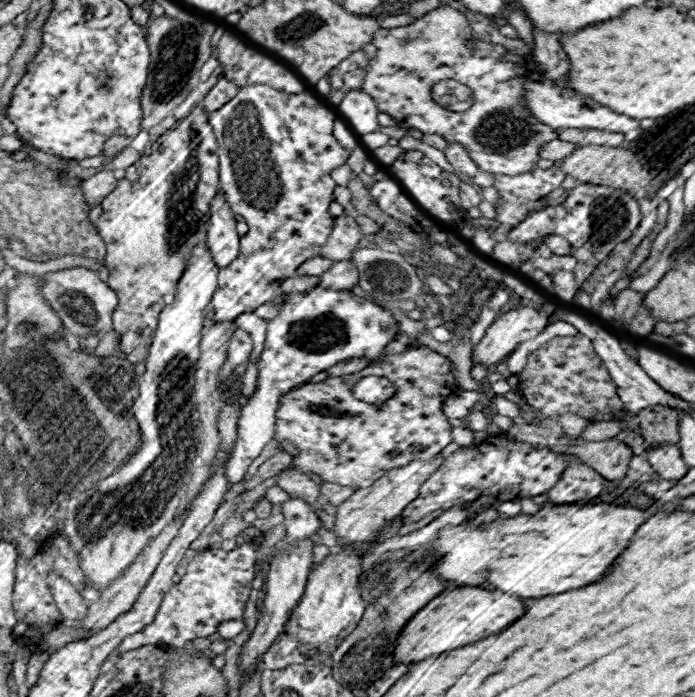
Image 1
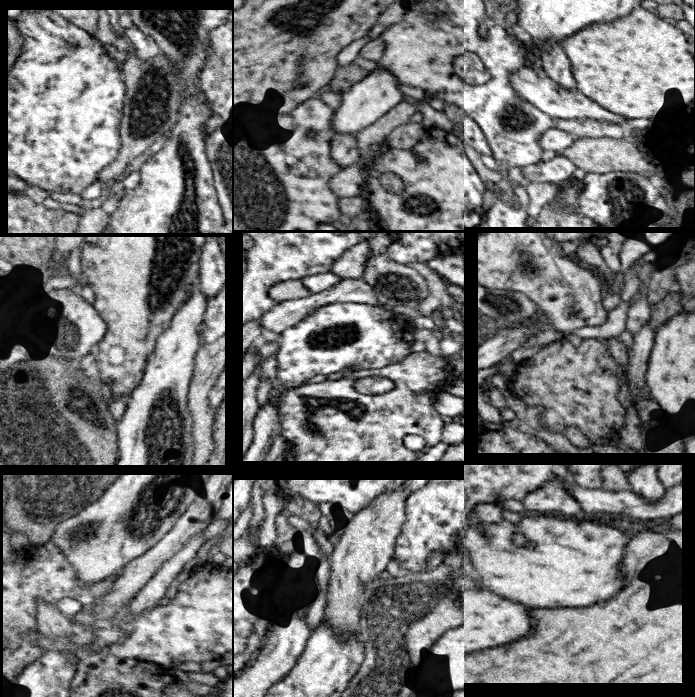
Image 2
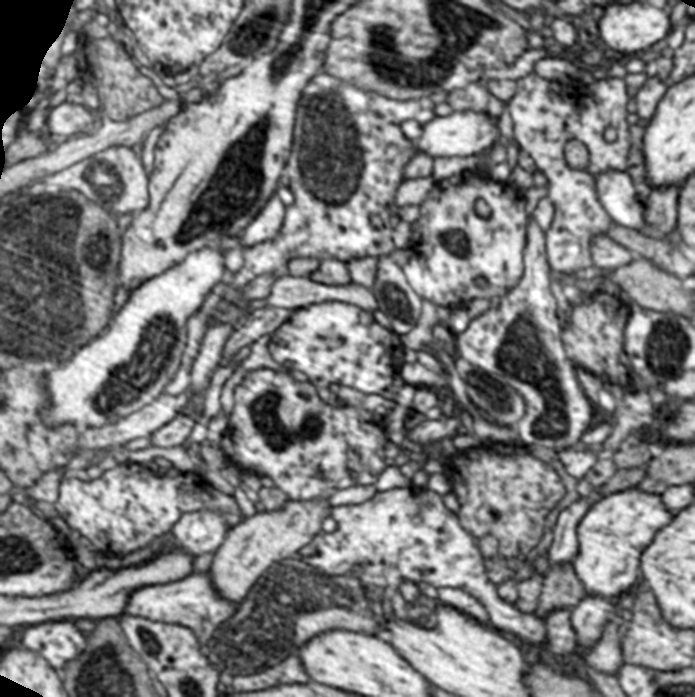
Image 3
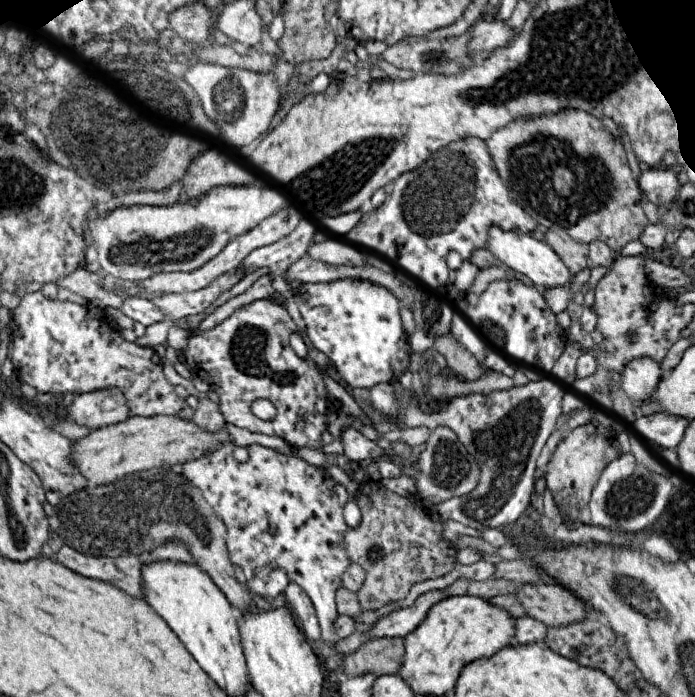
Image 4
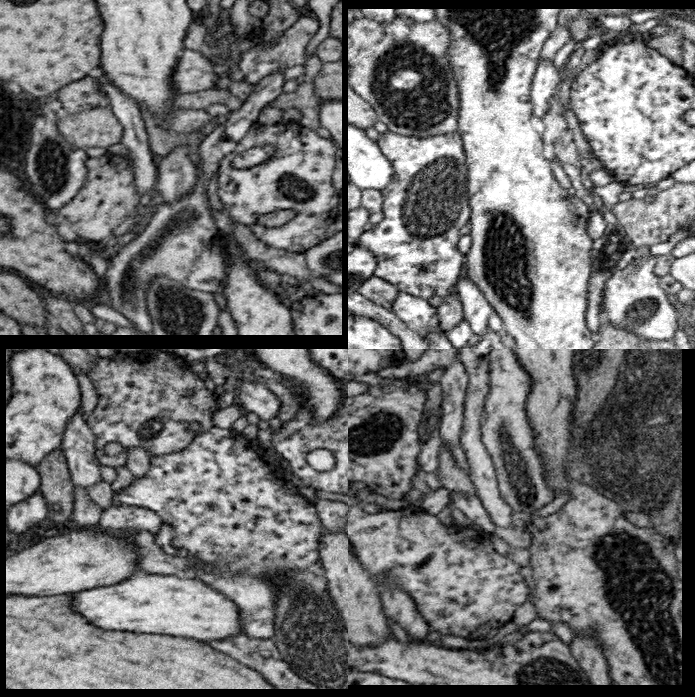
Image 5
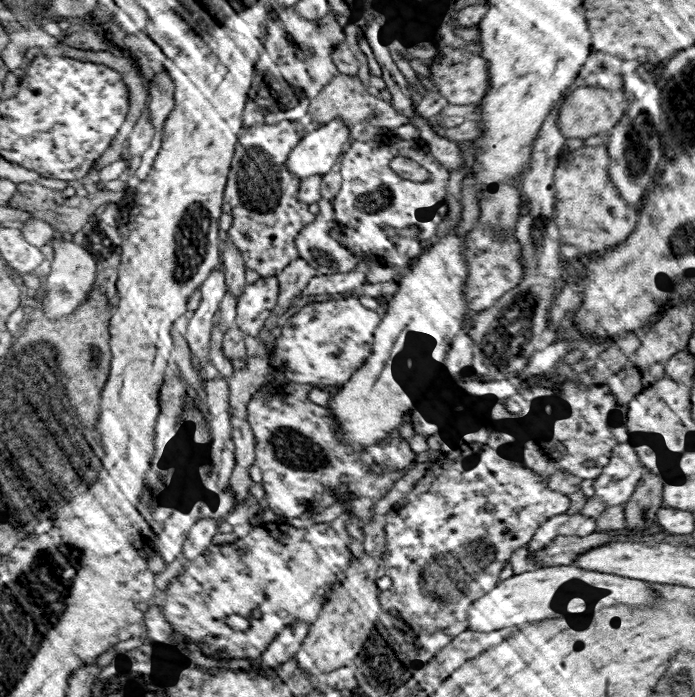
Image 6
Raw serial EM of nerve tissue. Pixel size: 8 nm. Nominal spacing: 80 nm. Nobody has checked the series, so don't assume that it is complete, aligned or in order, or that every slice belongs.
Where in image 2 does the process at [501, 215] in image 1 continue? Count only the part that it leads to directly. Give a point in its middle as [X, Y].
[555, 171]

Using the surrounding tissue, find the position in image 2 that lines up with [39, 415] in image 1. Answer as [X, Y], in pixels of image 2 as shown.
[19, 442]

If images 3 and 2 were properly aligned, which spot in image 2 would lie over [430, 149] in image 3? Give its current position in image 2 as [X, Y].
[339, 141]

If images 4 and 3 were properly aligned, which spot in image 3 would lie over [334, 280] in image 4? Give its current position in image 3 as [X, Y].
[298, 318]

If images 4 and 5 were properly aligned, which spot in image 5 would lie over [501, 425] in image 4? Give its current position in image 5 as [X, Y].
[194, 249]

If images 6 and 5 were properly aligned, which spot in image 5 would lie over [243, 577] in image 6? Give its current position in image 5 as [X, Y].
[445, 560]

